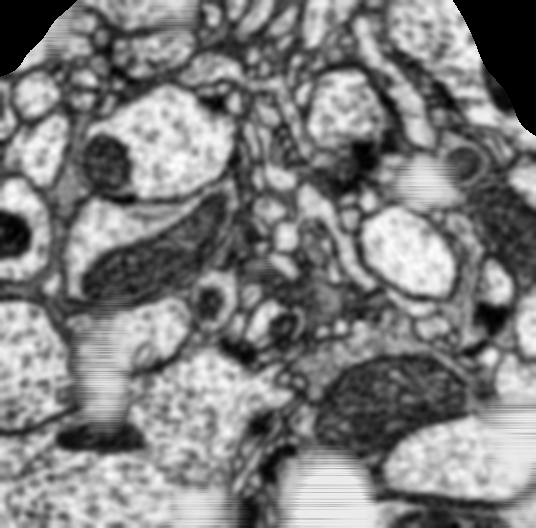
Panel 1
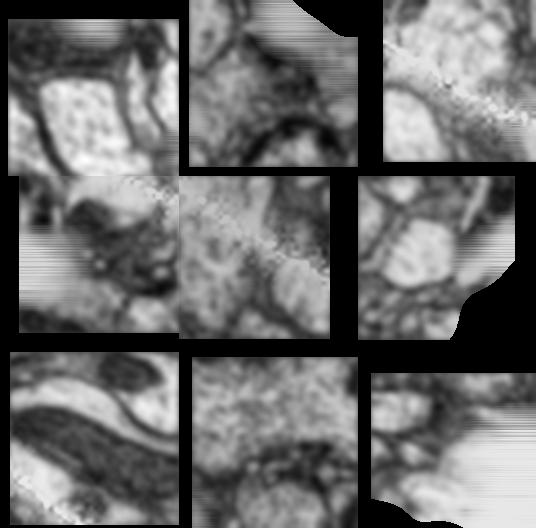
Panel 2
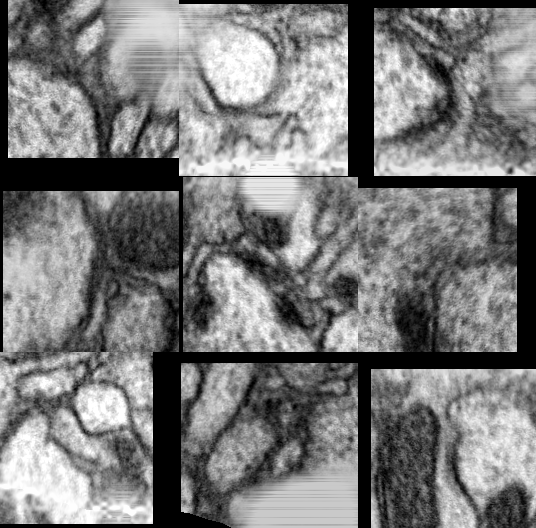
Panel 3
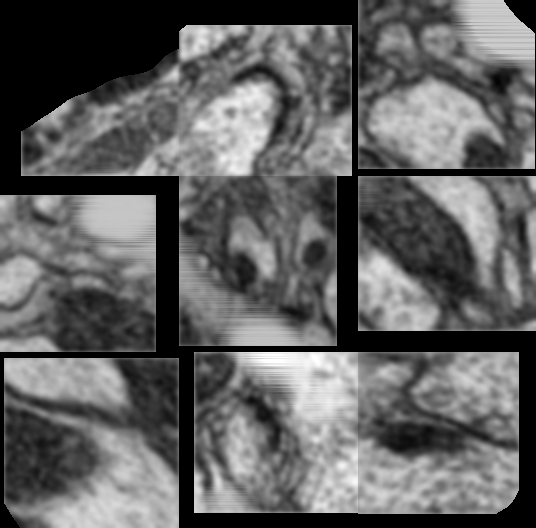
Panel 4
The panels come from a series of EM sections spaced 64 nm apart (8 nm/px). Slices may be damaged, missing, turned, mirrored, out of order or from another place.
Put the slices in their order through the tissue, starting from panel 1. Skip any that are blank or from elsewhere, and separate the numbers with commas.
1, 4, 3, 2

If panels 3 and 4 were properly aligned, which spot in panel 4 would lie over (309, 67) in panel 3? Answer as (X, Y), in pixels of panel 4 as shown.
(182, 162)

